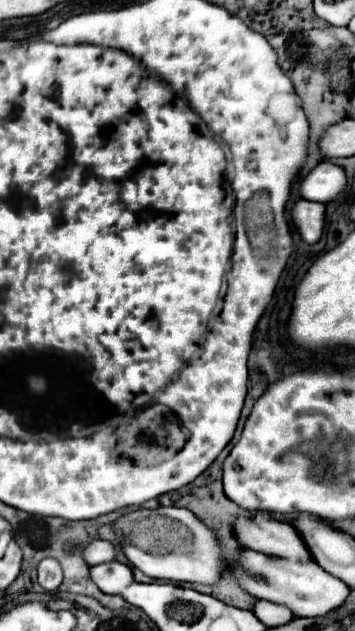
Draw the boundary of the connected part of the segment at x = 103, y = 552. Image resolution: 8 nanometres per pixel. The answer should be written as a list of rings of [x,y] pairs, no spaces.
[[[93,540],[89,544],[89,548],[85,548],[85,560],[91,566],[103,564],[103,562],[113,562],[113,560],[117,560],[117,550],[107,540]]]

